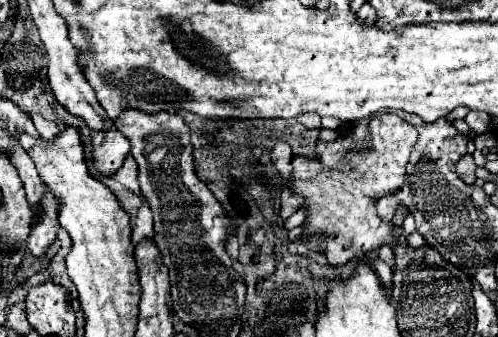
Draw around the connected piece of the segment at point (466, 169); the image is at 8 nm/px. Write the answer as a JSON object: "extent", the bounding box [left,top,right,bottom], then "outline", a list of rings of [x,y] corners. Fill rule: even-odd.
{"extent":[456,154,476,184],"outline":[[[466,154],[466,156],[462,156],[462,158],[458,160],[458,164],[456,164],[456,174],[458,174],[458,178],[460,178],[462,182],[472,184],[472,182],[476,180],[476,176],[474,176],[474,168],[476,168],[476,164],[474,164],[472,156]]]}

